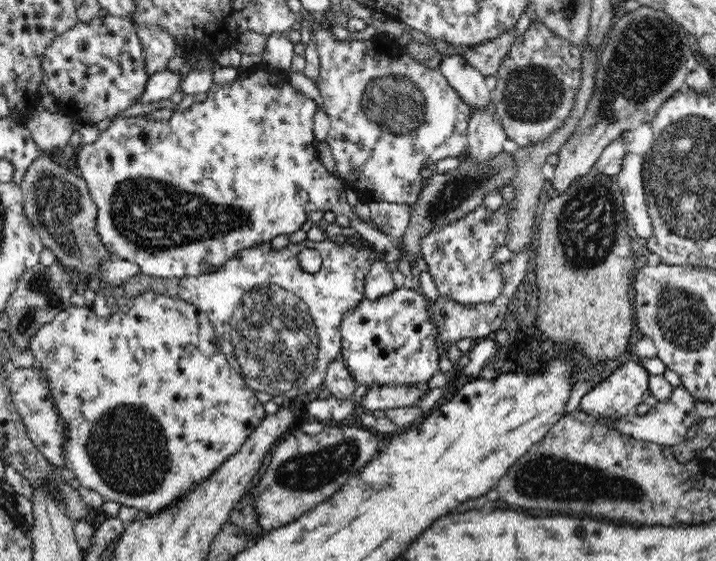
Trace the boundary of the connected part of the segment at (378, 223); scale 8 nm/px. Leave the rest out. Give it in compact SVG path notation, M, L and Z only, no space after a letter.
M369 202L372 221L377 229L391 238L401 237L408 229L411 220L410 204Z

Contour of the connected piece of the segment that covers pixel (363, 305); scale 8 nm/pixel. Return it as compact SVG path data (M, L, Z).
M408 284L376 300L364 298L342 318L341 356L350 375L357 383L384 385L413 385L428 382L438 370L441 356L438 331L434 325L424 295Z

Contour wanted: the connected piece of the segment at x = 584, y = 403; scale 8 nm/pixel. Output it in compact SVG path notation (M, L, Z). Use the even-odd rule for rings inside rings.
M630 360L618 367L602 382L591 388L580 400L580 410L596 417L606 424L622 418L626 413L633 412L634 408L641 403L642 395L648 391L650 373L646 371L640 361Z

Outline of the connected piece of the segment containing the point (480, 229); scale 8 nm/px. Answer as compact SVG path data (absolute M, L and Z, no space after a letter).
M505 202L498 206L500 209L494 213L487 212L484 207L480 206L464 218L456 220L450 225L439 227L424 238L420 238L423 258L428 263L428 271L437 286L438 294L450 297L464 305L470 305L492 302L502 292L504 279L499 271L500 263L492 259L492 256L494 256L494 250L505 244L505 236L508 232L508 206L505 205Z

